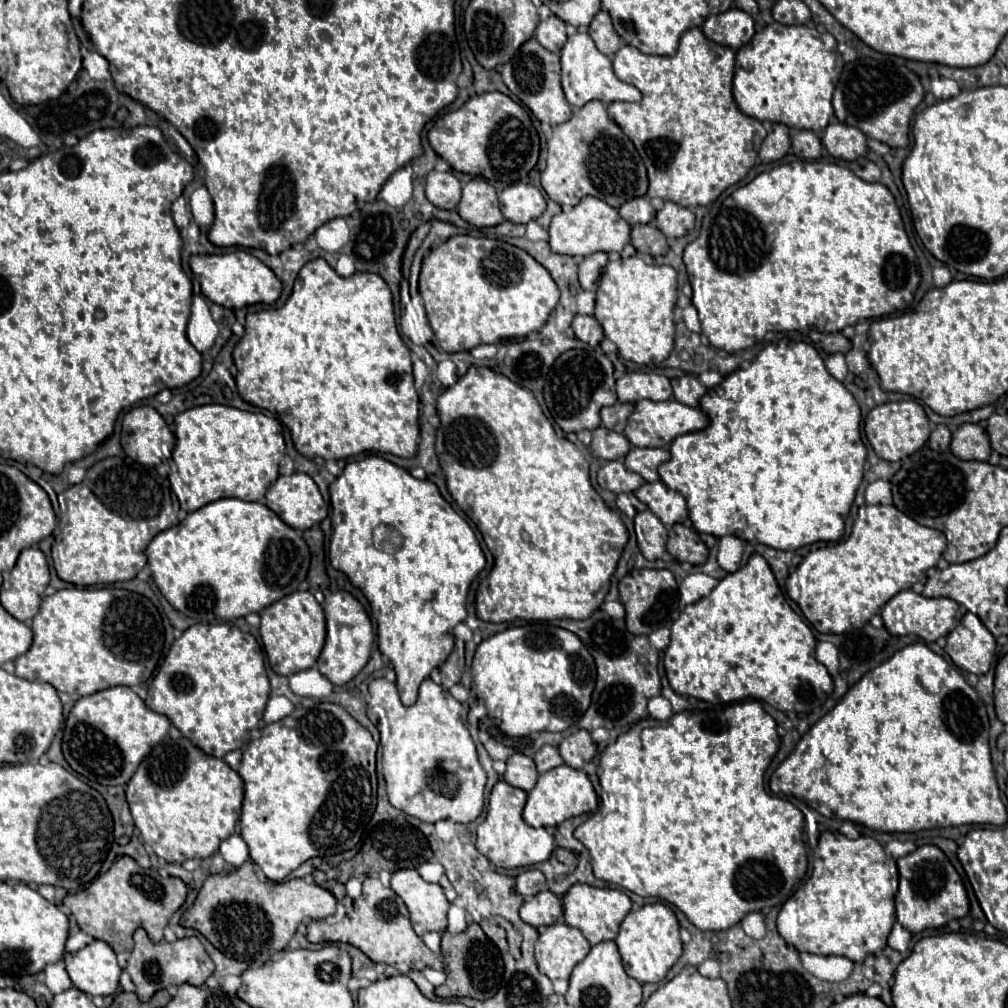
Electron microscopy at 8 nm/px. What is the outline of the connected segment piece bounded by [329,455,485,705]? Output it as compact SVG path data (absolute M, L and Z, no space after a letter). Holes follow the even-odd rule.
M365 457L345 467L343 475L329 485L333 537L329 543L331 565L343 571L349 581L363 591L377 621L379 651L391 661L397 673L397 689L403 705L417 701L421 681L429 677L435 667L441 667L453 651L453 627L467 617L463 599L467 601L469 585L485 567L485 555L469 523L441 497L431 481L419 481L405 469L393 465L383 457ZM389 523L403 535L403 547L395 553L383 553L373 547L371 533L377 525Z

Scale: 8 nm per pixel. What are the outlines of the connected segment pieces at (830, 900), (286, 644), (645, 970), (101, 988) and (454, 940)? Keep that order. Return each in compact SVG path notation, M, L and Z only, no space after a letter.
M825 831L819 837L819 845L813 855L811 877L785 901L777 917L777 929L781 937L797 951L817 955L843 955L855 963L865 961L867 955L885 949L889 931L895 923L895 895L899 885L896 861L885 855L885 849L873 837L849 839L841 833Z
M295 591L261 611L261 641L271 669L277 675L293 675L315 665L325 643L325 617L309 591Z
M651 903L637 911L627 913L627 917L621 923L619 935L615 939L619 955L623 959L625 973L639 983L659 983L665 979L667 971L673 967L673 963L679 959L683 945L679 939L679 923L671 907L663 903Z
M93 941L77 953L65 953L65 969L73 985L87 995L113 995L119 987L121 967L105 941Z
M471 923L463 933L445 931L441 937L441 955L445 961L447 981L435 989L437 997L473 997L489 999L497 993L503 977L503 961L499 949L487 939L477 923Z

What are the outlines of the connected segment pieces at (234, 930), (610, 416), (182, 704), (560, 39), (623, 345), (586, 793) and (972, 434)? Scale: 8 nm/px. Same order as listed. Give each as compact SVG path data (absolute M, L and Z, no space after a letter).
M245 861L239 871L231 871L231 873L219 873L219 875L209 875L195 899L195 903L183 913L181 917L181 925L199 931L211 945L215 945L225 957L237 959L237 961L245 961L245 963L265 963L273 953L283 951L287 947L287 943L291 941L291 937L295 935L297 925L303 919L325 919L329 915L335 913L335 897L315 885L308 879L289 879L283 880L281 883L275 881L259 881L251 861Z
M615 403L611 407L601 409L601 425L621 433L625 429L627 417L633 413L633 403Z
M193 625L179 639L173 641L163 665L153 677L147 691L147 707L155 713L169 717L169 721L195 743L203 753L223 757L229 751L241 749L251 729L257 727L263 717L263 709L269 699L269 679L265 673L265 659L257 639L249 633L241 633L235 625Z
M551 15L549 19L545 19L545 21L541 21L541 23L537 25L537 29L535 29L535 39L537 39L547 51L559 53L561 47L565 45L565 41L567 41L565 23L563 23L559 17Z
M639 257L609 261L597 289L595 319L611 339L619 355L637 365L659 365L671 349L675 337L673 309L677 301L677 273L669 265L647 265Z
M559 765L547 773L541 773L537 779L537 785L527 795L527 805L523 811L523 819L531 827L557 827L565 819L593 813L597 811L597 793L587 777L585 771L573 769L569 765Z
M963 423L953 433L951 453L963 461L987 461L991 445L985 429L975 423Z

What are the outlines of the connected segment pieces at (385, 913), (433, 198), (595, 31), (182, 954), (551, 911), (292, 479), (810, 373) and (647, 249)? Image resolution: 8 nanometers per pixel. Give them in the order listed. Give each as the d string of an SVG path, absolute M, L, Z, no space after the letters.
M367 877L363 881L363 895L353 905L351 917L339 923L325 923L325 921L313 921L309 925L309 939L311 941L333 941L333 943L349 943L357 949L361 949L371 961L375 963L407 963L411 969L443 969L441 957L435 955L425 947L421 937L413 931L409 923L409 911L399 895L395 895L393 889L383 887L379 879Z
M431 171L427 175L427 183L425 183L425 193L427 199L439 207L439 209L455 209L461 197L461 185L455 179L453 173L437 173Z
M599 11L595 15L595 19L589 25L589 35L595 41L597 49L601 53L605 53L607 57L611 57L613 53L617 53L617 49L623 45L621 37L613 29L613 23L611 23L611 17L609 17L607 11Z
M137 929L133 935L133 941L135 941L135 947L131 951L125 971L131 975L131 981L137 987L135 993L141 1001L149 1001L155 991L165 989L169 985L183 985L183 983L203 985L207 977L215 971L211 957L207 957L207 951L203 949L197 937L185 937L173 943L151 943L147 933L143 929Z
M541 891L523 903L519 913L525 923L541 927L541 925L553 925L563 915L563 907L557 895L553 895L551 891Z
M305 473L281 475L269 489L263 501L281 521L293 529L305 531L327 517L327 505L315 485Z
M787 337L777 343L767 345L747 369L729 373L717 387L709 389L701 397L699 407L709 417L709 427L695 431L695 433L679 435L669 447L671 459L661 463L657 469L661 481L669 489L675 489L685 497L687 509L689 509L689 519L699 533L709 533L715 537L737 535L743 541L757 541L757 543L769 545L773 549L783 549L783 551L799 549L799 547L815 543L815 541L839 541L841 539L843 529L845 529L845 517L849 515L851 503L855 499L855 491L863 479L863 463L865 463L867 451L865 451L865 445L863 445L861 433L859 433L859 423L861 423L859 405L855 405L855 399L851 397L851 393L847 393L847 389L835 377L831 377L827 373L823 359L819 357L819 353L813 345L807 345L803 341L793 341Z
M633 225L631 227L631 245L637 249L637 253L649 253L653 257L665 255L669 251L665 235L653 225Z

